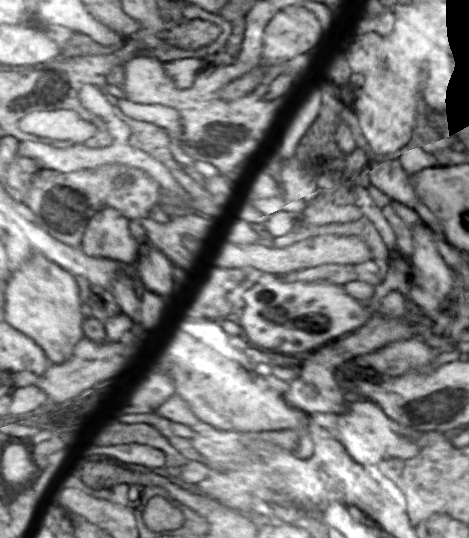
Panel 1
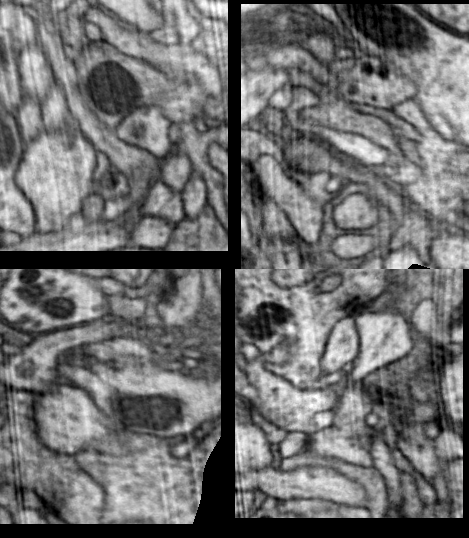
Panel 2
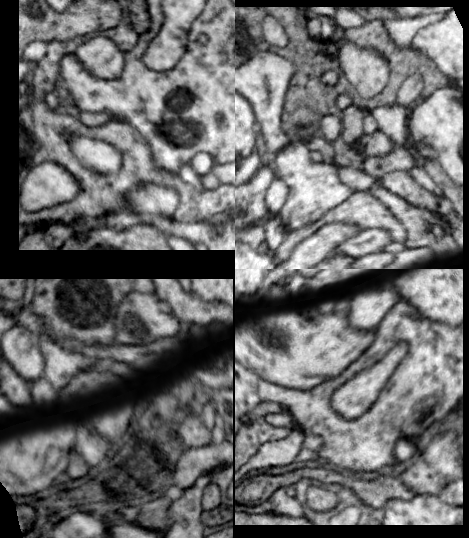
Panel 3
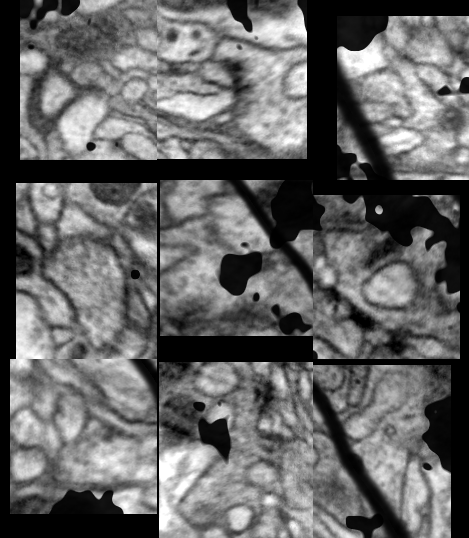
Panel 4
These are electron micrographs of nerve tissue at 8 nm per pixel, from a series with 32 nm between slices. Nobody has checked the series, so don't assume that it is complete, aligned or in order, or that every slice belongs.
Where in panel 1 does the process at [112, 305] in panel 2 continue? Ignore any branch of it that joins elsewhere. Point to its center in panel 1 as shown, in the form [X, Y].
[396, 305]

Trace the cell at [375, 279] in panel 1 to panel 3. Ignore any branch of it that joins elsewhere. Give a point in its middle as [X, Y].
[372, 241]

